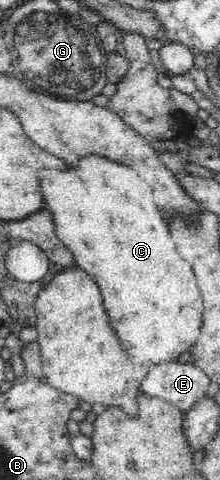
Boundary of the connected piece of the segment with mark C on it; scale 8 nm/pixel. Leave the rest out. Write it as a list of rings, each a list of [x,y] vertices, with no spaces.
[[[101,156],[84,158],[77,164],[67,163],[67,170],[45,168],[40,171],[44,208],[53,214],[55,235],[73,253],[76,266],[96,280],[105,298],[110,326],[119,336],[123,350],[145,348],[147,344],[159,342],[163,350],[159,364],[177,362],[179,356],[187,354],[198,342],[204,322],[204,305],[193,268],[177,252],[152,186],[124,164]]]

